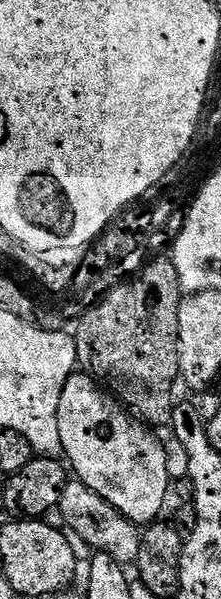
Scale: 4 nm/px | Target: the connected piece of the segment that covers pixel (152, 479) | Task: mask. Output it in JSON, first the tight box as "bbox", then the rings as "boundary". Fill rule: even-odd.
{"bbox":[58,375,172,527],"boundary":[[[82,375],[70,377],[62,392],[58,408],[58,444],[61,452],[66,452],[65,460],[69,468],[78,472],[75,473],[77,480],[97,490],[99,496],[113,504],[123,518],[129,522],[135,521],[141,527],[161,518],[158,516],[170,493],[172,470],[166,465],[166,457],[162,457],[162,449],[158,449],[158,441],[154,441],[154,437],[146,437],[138,425],[130,425],[130,421],[126,421],[126,417],[114,409],[114,401],[110,401],[110,397],[102,397],[102,393],[98,393],[90,381],[82,381]]]}

